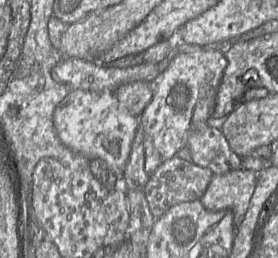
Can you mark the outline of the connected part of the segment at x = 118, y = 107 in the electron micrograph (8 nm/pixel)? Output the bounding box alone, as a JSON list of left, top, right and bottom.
[54,90,138,178]

